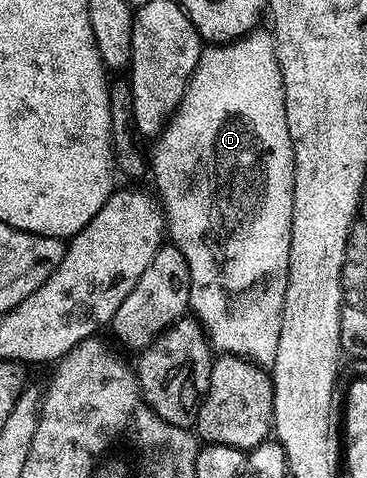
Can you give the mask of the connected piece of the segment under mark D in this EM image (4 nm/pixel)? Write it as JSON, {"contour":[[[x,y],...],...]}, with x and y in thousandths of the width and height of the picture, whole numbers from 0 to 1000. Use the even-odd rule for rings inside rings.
{"contour":[[[695,61],[643,88],[572,92],[553,103],[545,126],[518,161],[512,184],[490,209],[482,234],[463,245],[452,270],[431,285],[420,301],[425,303],[420,310],[420,381],[431,387],[425,406],[452,450],[460,504],[482,513],[518,571],[515,646],[540,680],[550,684],[575,726],[608,743],[689,753],[706,768],[725,770],[744,759],[752,745],[774,619],[785,603],[785,510],[796,494],[796,435],[801,433],[801,303],[779,257],[774,176],[747,98],[747,75],[733,61],[714,61]]]}

